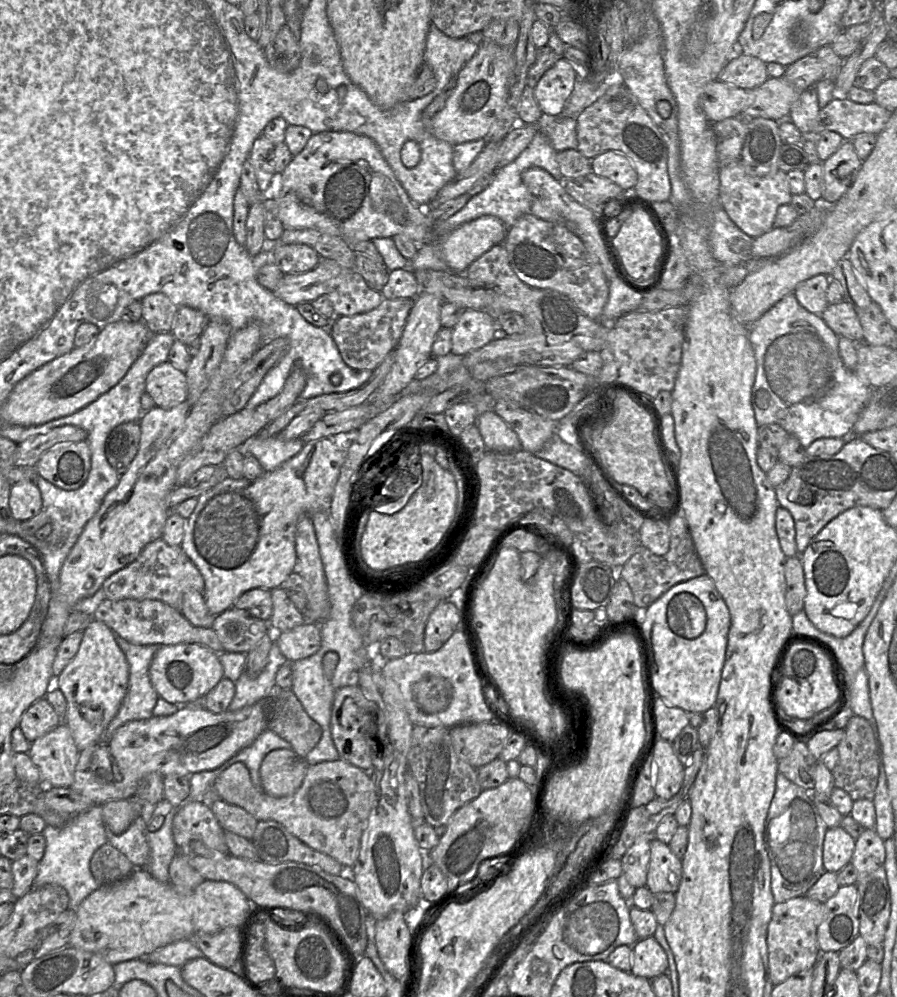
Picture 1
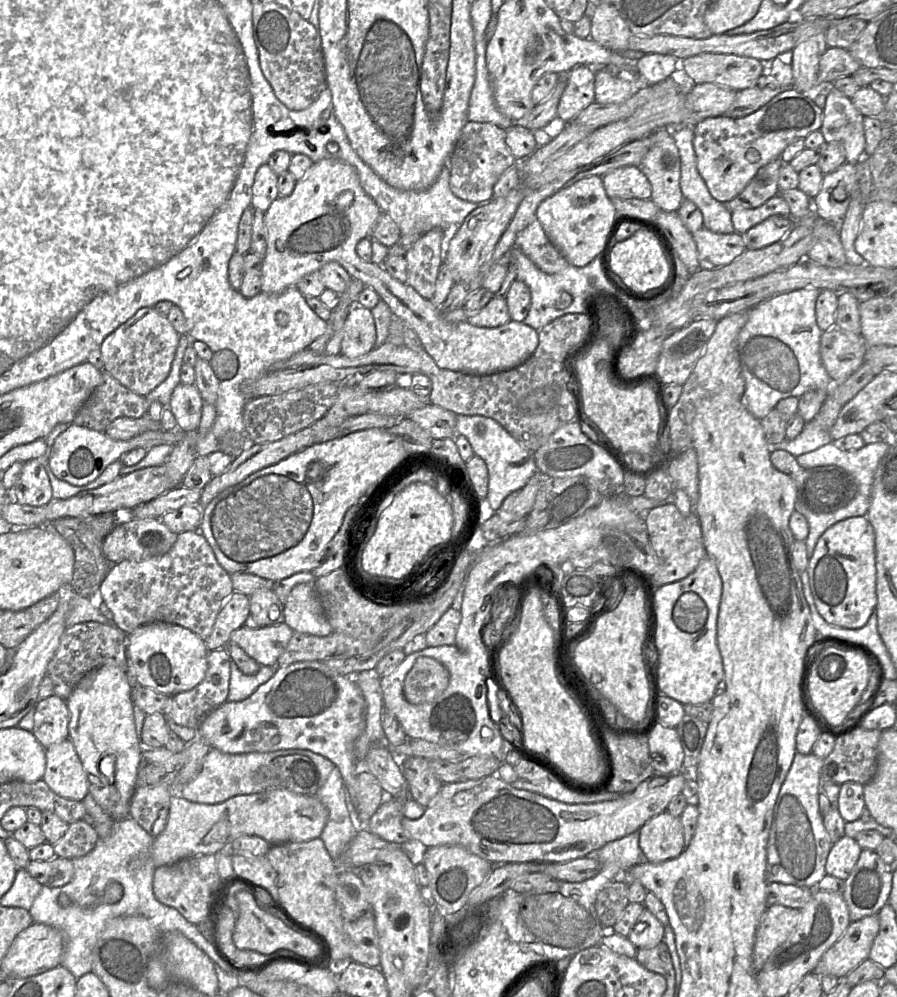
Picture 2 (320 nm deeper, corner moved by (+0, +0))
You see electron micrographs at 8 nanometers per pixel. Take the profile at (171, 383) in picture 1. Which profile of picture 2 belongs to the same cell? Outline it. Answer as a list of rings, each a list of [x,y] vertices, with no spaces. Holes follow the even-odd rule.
[[[179,383],[173,390],[168,408],[174,415],[177,428],[189,432],[197,430],[203,399],[194,384]]]

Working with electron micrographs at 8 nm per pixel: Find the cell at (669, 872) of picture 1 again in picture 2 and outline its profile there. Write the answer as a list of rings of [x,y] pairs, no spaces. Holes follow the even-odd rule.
[[[667,811],[652,817],[638,832],[639,847],[648,862],[659,863],[677,858],[685,849],[680,817]]]

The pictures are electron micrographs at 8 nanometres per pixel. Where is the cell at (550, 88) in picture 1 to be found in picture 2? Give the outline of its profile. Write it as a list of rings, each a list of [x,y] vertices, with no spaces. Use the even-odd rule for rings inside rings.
[[[587,66],[574,67],[567,72],[567,80],[556,113],[561,123],[571,122],[595,101],[594,73]]]

